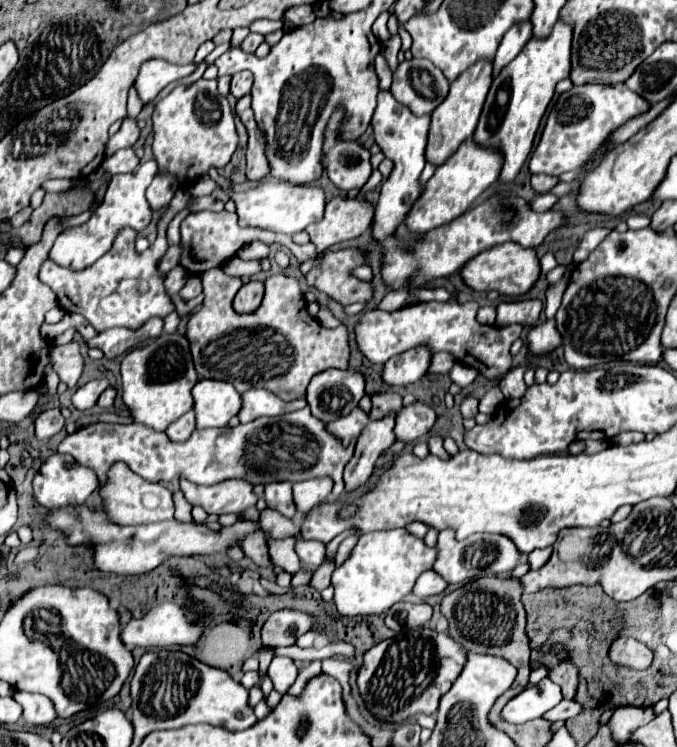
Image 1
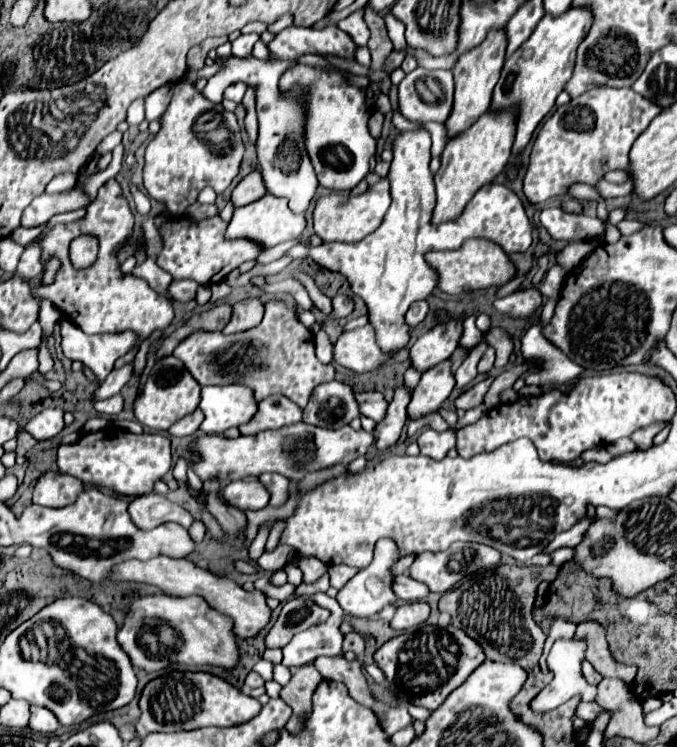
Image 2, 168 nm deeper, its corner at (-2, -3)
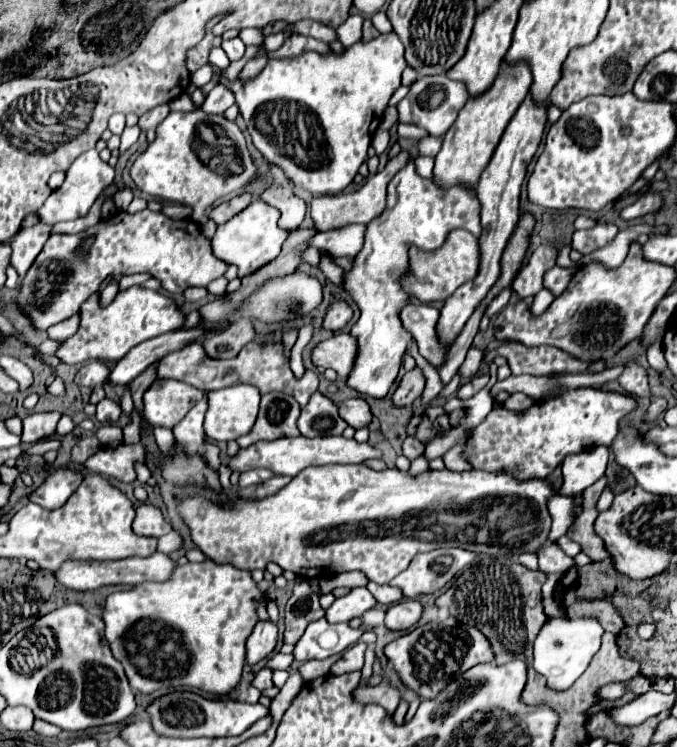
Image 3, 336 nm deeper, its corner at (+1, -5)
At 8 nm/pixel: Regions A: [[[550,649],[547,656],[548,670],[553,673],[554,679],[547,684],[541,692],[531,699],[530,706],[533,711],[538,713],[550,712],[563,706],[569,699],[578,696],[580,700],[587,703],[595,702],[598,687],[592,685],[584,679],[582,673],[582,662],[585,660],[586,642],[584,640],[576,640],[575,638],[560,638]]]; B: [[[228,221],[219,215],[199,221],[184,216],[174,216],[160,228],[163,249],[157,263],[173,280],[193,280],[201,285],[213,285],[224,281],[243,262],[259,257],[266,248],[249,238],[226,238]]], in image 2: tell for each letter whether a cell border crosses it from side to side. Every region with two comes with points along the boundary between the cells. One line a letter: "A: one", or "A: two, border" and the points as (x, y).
A: one
B: one

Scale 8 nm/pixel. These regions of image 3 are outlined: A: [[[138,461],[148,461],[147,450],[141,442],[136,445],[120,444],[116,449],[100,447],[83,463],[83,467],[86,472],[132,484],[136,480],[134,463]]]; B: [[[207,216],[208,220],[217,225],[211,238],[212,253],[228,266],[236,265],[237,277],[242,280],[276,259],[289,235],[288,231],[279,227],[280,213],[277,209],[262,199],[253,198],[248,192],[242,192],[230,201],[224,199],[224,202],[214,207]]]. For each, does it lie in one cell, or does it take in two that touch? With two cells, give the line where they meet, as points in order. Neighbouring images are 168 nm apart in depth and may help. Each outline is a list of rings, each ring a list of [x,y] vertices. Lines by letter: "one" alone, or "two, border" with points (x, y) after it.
A: one
B: two, border (253, 198), (234, 216), (217, 226)

